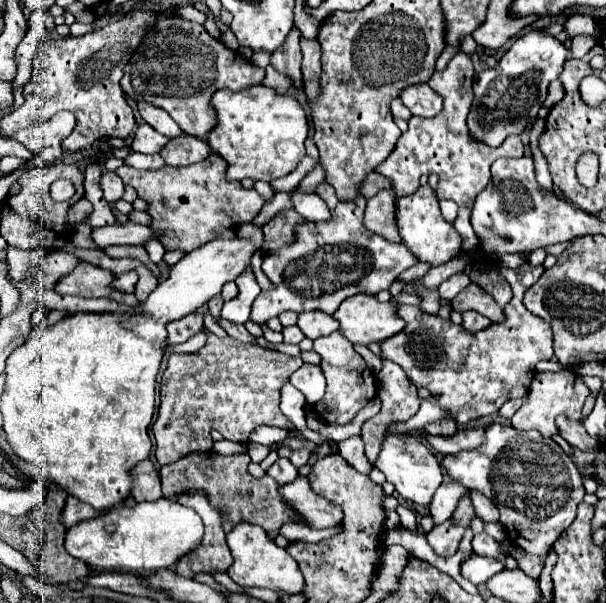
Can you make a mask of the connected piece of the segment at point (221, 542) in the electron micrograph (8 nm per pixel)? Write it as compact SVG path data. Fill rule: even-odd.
M194 489L190 493L182 493L182 497L176 497L186 507L192 507L204 521L204 537L198 549L182 557L176 565L176 573L184 577L192 577L198 571L210 573L214 569L226 571L232 565L232 555L226 545L226 533L220 523L220 513L212 509L208 497L202 493L202 489Z

